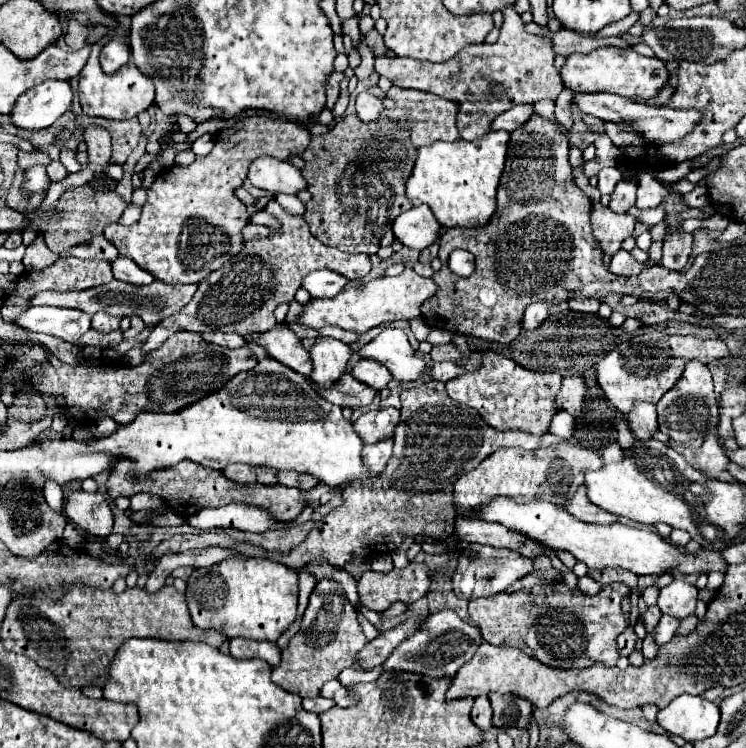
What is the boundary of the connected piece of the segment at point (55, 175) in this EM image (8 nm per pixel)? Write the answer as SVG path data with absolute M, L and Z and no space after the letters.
M52 161L52 163L46 167L46 173L48 173L48 179L50 179L50 181L60 181L60 179L64 179L64 177L68 175L66 167L64 167L60 161Z

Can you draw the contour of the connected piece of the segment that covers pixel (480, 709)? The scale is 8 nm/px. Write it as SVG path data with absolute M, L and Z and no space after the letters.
M480 697L474 701L474 709L472 709L472 721L482 729L482 731L490 731L492 725L492 707L488 697Z

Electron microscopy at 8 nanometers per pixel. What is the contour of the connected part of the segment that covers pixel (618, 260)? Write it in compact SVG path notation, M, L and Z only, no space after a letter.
M620 249L620 251L612 257L612 261L610 261L610 273L620 275L620 277L638 275L642 269L644 269L644 265L642 265L642 263L636 263L636 261L632 259L632 255L630 255L628 251L624 251L624 249Z

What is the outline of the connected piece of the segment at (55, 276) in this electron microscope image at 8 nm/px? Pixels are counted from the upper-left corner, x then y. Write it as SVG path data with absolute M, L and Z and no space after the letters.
M60 259L56 261L56 265L52 265L46 271L34 271L28 273L26 277L20 278L16 290L14 290L5 299L1 307L1 315L6 321L18 319L20 313L31 306L30 299L32 295L36 295L38 291L84 291L84 289L92 289L98 285L104 285L108 281L112 281L112 267L108 261L86 261L86 259Z

